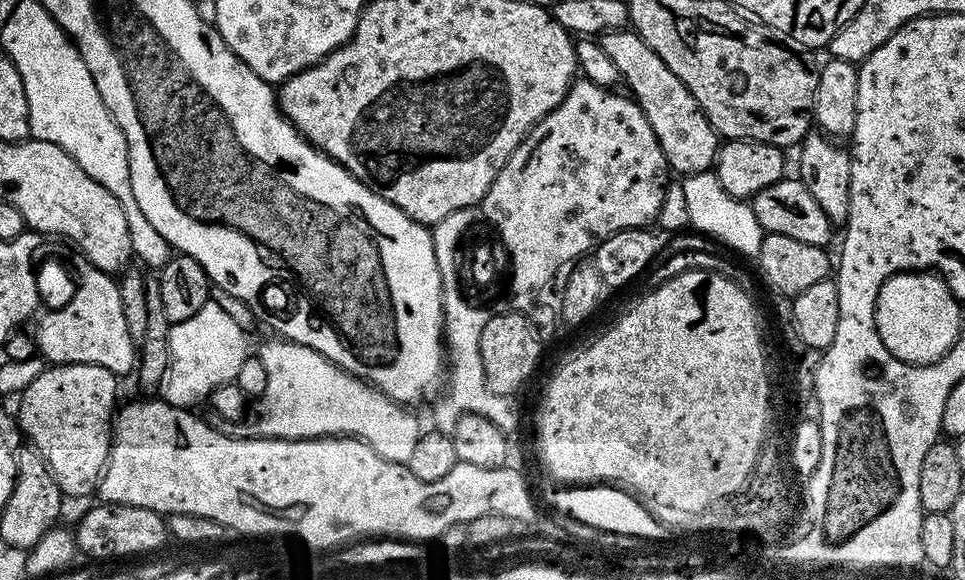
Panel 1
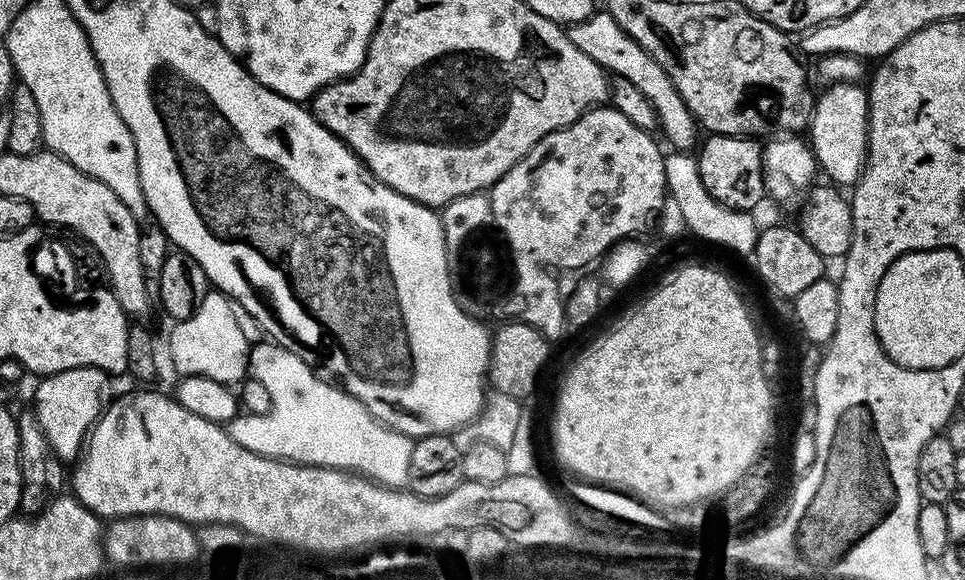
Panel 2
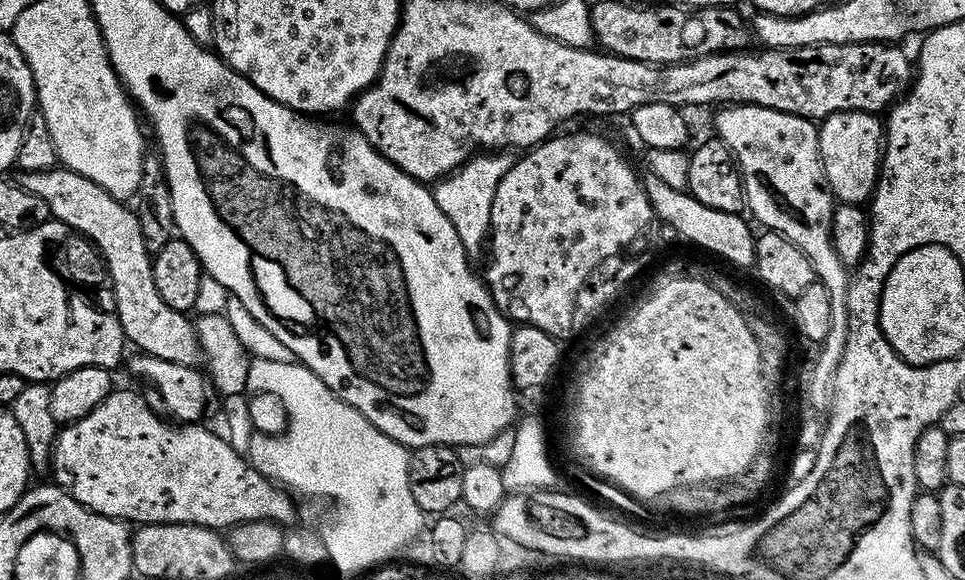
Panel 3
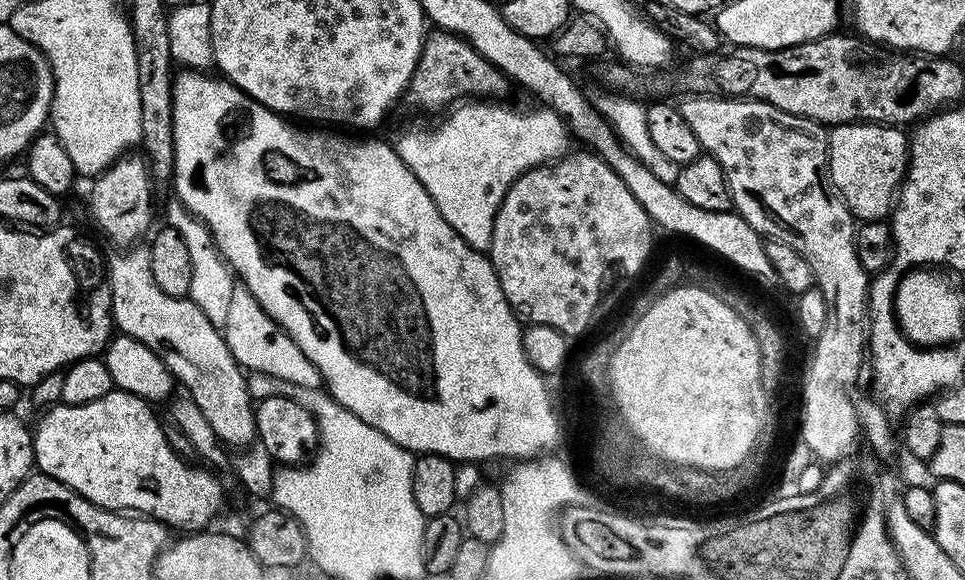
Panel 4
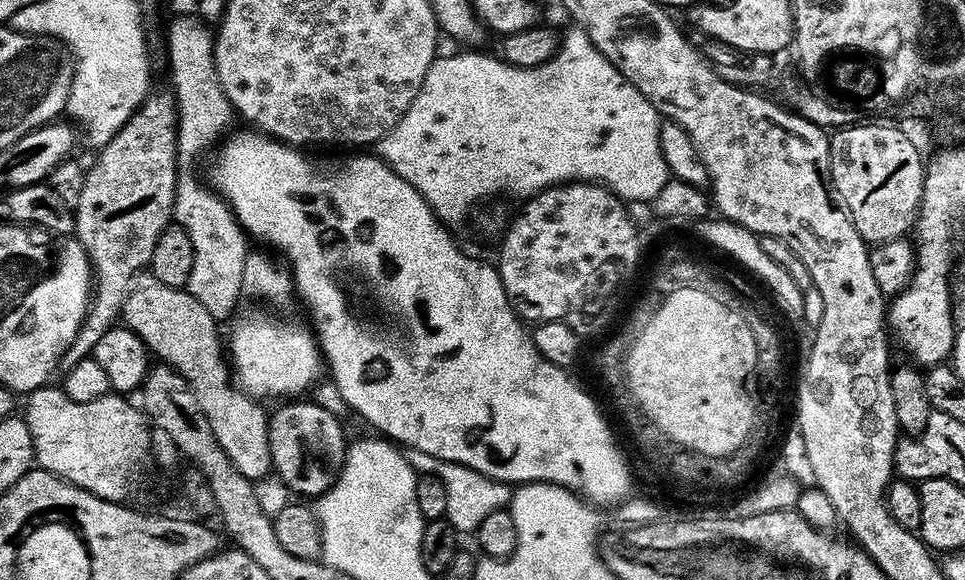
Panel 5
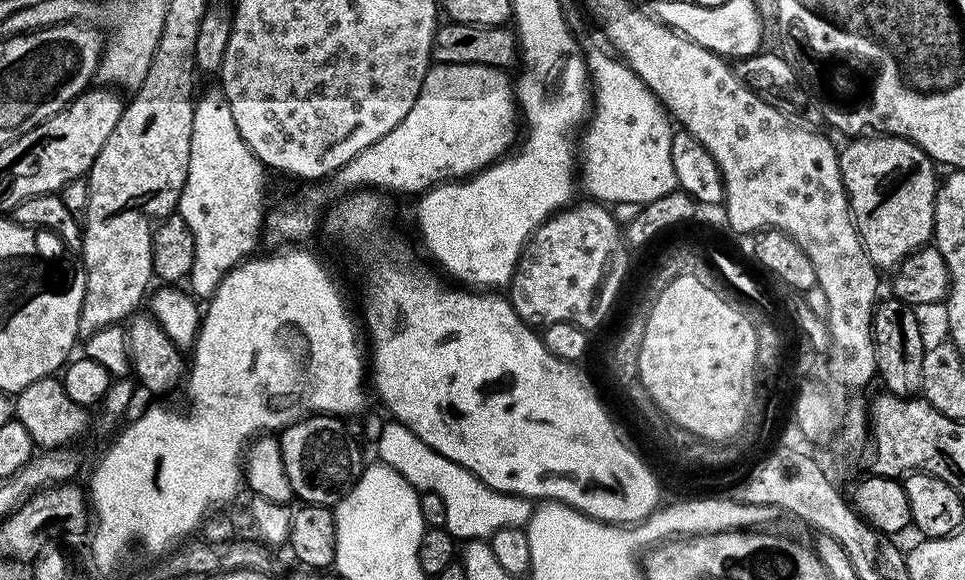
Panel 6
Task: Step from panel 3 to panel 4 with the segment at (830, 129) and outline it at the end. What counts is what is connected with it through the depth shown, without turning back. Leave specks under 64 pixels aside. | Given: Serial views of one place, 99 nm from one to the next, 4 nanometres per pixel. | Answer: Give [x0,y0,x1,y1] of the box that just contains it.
[828,124,909,221]

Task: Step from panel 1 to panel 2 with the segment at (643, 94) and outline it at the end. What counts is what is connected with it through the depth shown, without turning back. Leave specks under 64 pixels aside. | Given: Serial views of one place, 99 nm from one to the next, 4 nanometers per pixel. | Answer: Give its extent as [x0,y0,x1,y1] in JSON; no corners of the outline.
[567,10,697,150]

